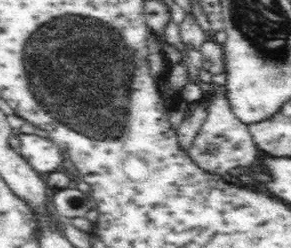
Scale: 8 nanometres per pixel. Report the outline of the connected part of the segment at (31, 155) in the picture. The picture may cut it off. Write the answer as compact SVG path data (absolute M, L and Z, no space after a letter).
M19 134L18 154L27 160L33 170L39 174L49 174L62 169L63 158L51 138L42 138L33 134Z

